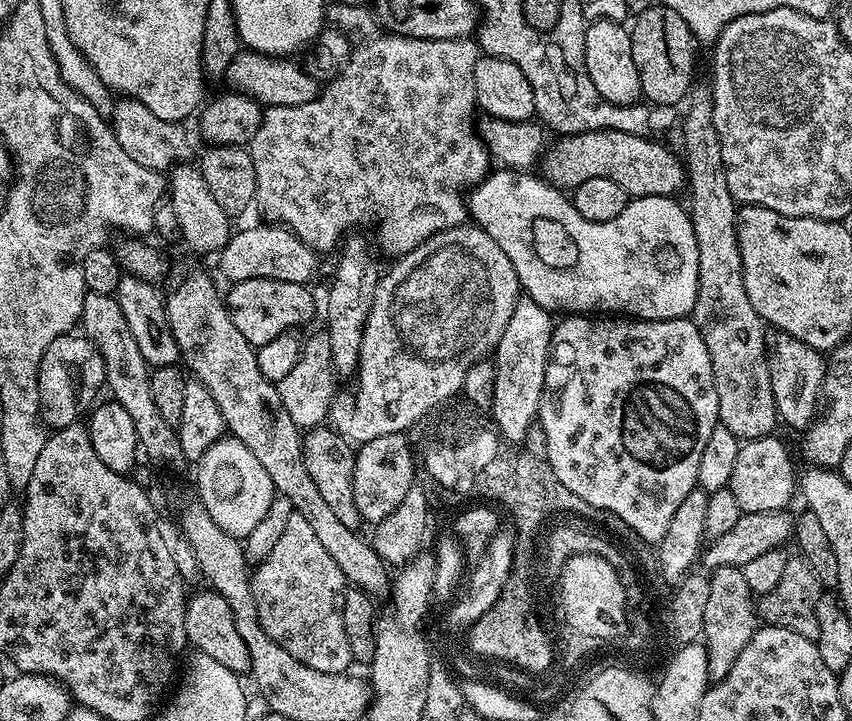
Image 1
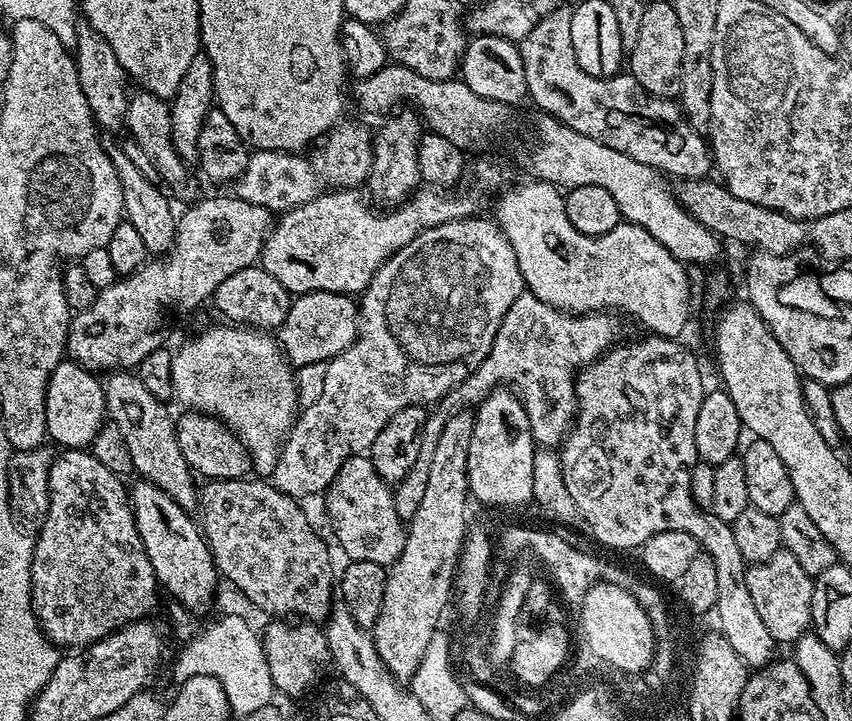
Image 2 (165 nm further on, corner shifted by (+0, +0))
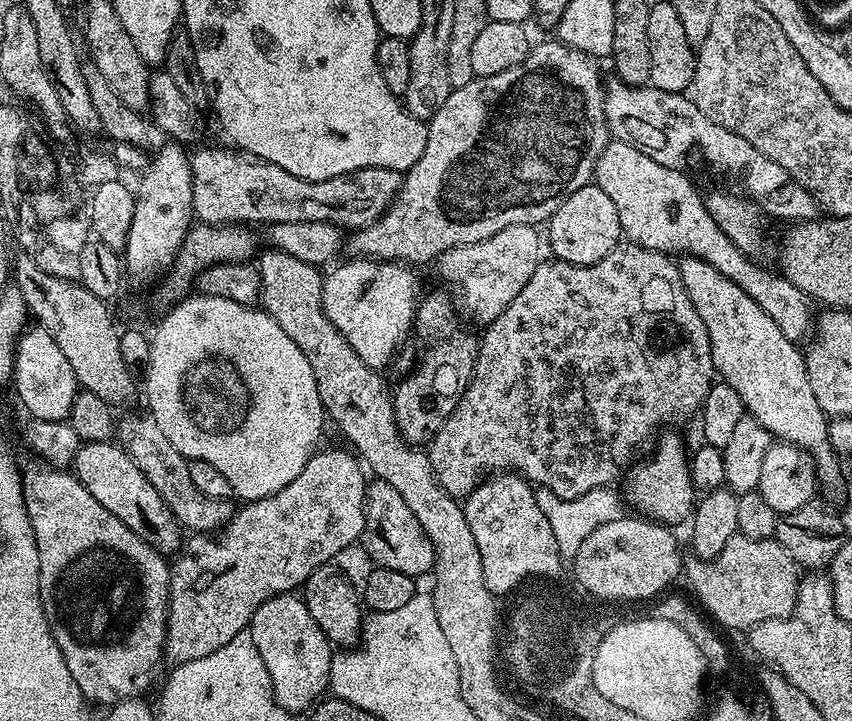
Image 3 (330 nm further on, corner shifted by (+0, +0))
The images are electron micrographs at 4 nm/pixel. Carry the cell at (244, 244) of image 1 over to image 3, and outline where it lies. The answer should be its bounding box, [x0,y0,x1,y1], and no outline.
[351,38,610,265]

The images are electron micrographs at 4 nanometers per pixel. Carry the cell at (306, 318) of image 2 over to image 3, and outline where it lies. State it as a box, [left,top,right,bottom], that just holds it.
[322,258,420,369]

